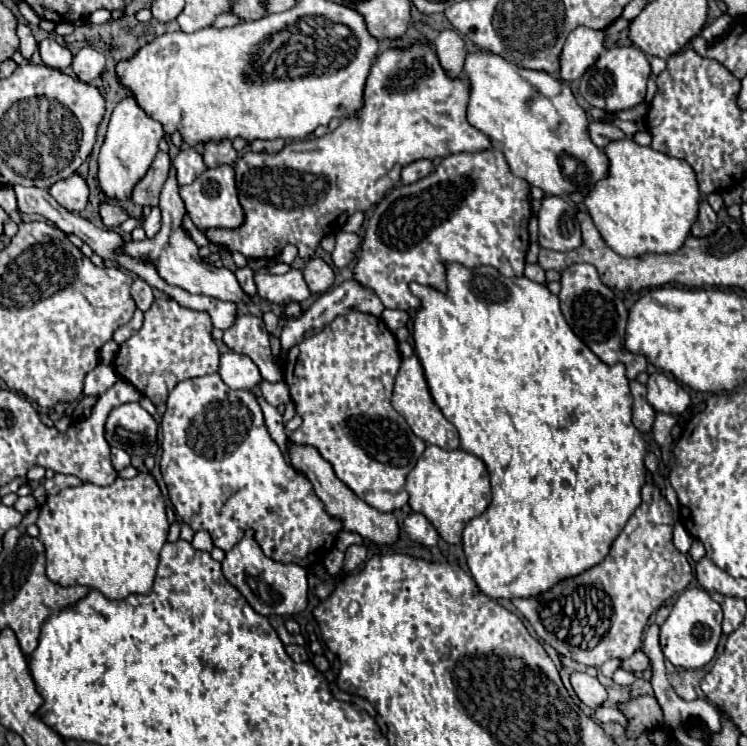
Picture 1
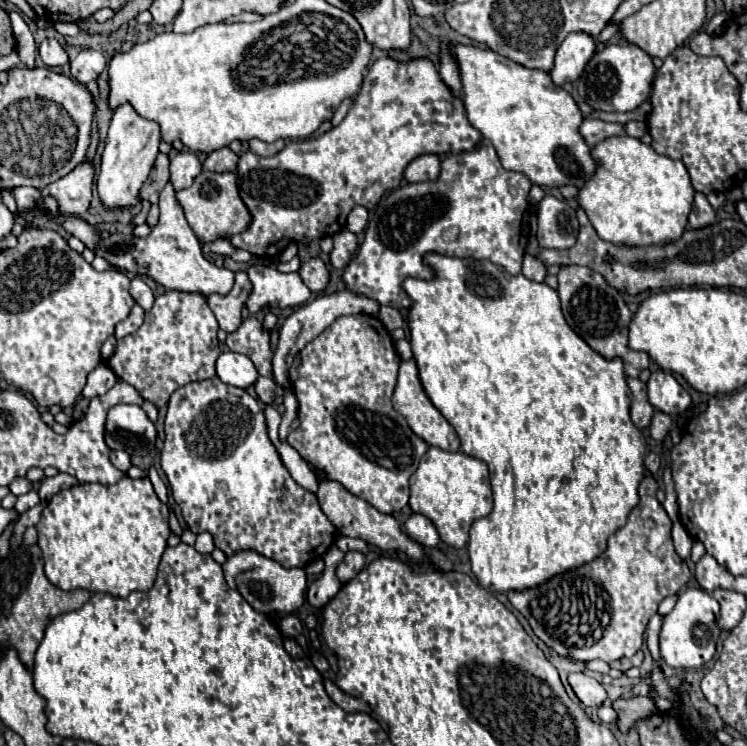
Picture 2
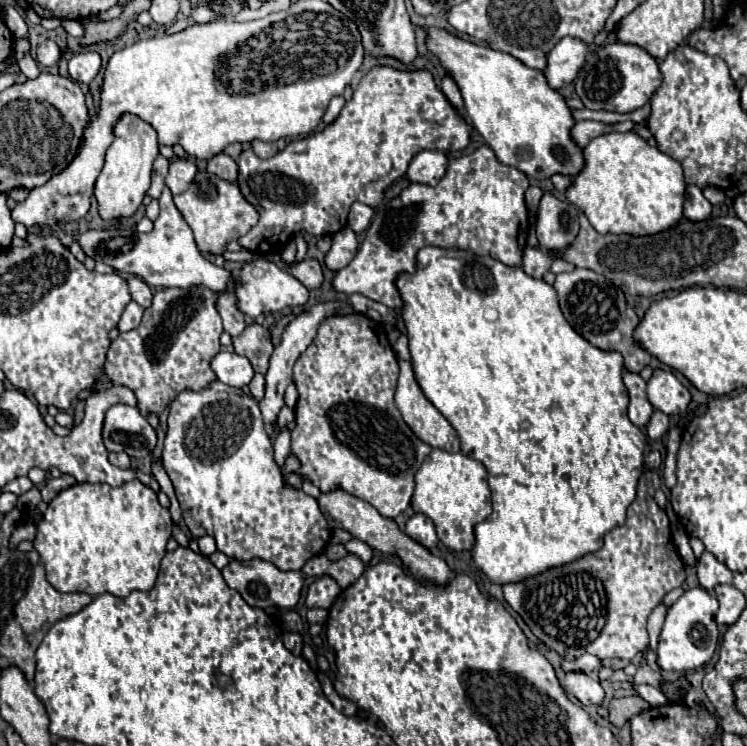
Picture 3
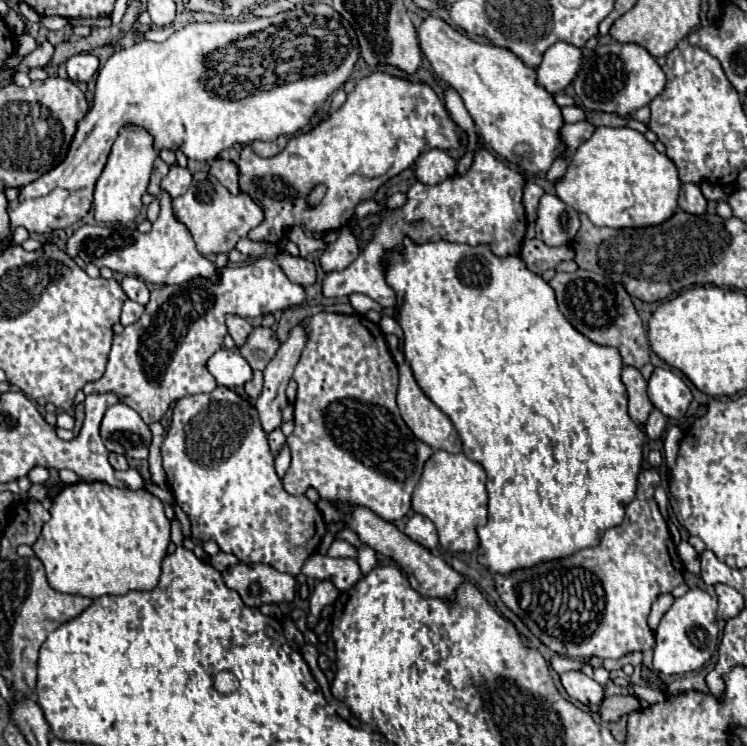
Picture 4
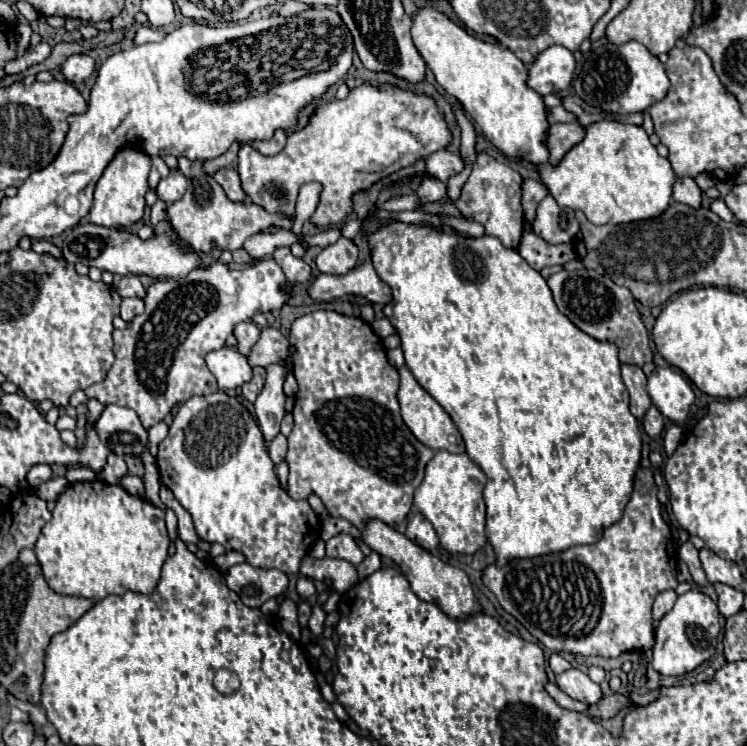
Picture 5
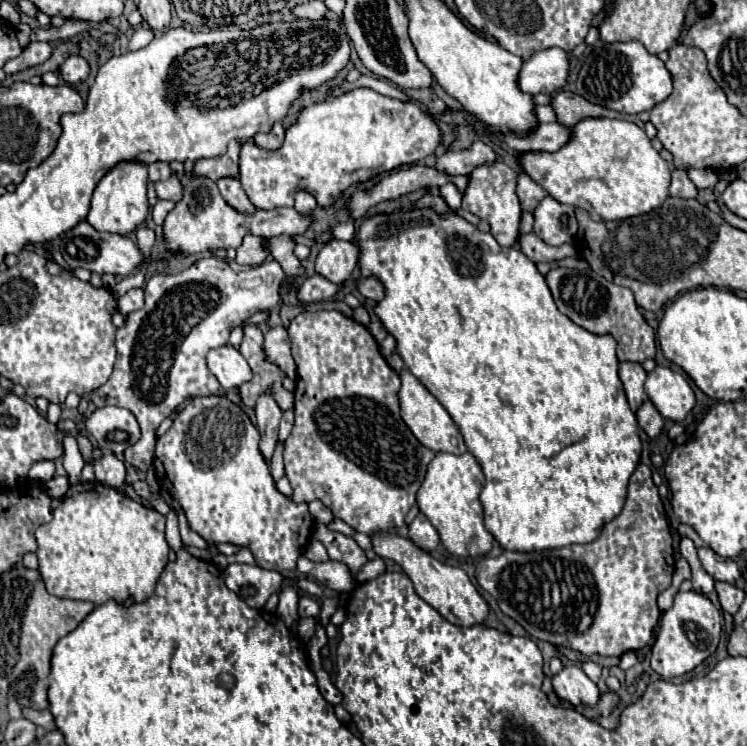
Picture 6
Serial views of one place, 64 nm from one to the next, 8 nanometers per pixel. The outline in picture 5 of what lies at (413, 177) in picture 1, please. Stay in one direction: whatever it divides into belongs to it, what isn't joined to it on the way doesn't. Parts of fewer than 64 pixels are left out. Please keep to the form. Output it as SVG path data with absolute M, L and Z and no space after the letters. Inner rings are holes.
M438 150L426 158L426 172L440 182L446 182L450 176L456 176L464 170L464 160L460 154L448 150Z

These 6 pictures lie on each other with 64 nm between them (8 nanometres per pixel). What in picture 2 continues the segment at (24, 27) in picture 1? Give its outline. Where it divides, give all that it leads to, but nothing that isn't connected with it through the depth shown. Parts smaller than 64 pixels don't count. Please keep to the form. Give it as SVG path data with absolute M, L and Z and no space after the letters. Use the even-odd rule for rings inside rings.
M8 12L10 16L10 24L12 24L12 30L14 30L14 36L18 40L18 56L20 56L20 62L32 70L36 68L34 64L34 52L36 52L36 46L34 46L34 36L28 28L28 24L24 22L24 18L18 14L18 12Z

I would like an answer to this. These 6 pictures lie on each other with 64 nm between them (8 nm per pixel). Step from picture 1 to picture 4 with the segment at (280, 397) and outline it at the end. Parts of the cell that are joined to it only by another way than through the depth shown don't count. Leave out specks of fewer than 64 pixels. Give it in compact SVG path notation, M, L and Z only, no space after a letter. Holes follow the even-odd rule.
M254 370L254 378L248 384L244 384L244 390L252 400L260 396L260 392L262 392L262 372L260 370Z

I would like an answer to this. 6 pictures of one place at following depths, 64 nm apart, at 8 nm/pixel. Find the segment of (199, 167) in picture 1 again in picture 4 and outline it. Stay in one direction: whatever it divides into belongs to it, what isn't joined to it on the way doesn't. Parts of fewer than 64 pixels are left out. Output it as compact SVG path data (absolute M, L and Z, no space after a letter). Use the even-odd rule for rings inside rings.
M176 164L176 166L170 168L168 176L162 180L160 188L162 188L164 192L168 192L170 198L176 198L176 196L182 196L182 194L188 190L190 182L192 182L190 172L188 172L186 168L180 168L180 166Z

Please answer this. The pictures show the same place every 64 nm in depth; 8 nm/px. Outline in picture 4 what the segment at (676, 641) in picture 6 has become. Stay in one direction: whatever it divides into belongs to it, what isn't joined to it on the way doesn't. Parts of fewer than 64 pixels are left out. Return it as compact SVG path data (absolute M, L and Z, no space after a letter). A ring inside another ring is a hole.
M700 588L688 590L684 596L676 598L670 610L660 620L656 630L654 648L654 668L662 674L686 674L700 668L710 660L718 646L718 624L716 624L716 600Z

